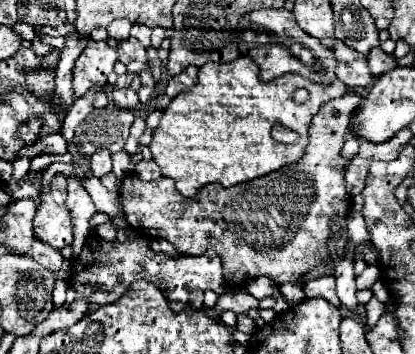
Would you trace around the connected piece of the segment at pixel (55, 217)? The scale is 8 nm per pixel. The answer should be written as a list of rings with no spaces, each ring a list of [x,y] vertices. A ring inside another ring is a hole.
[[[56,174],[50,182],[50,192],[36,200],[38,212],[34,216],[34,234],[54,248],[70,246],[74,240],[74,224],[66,206],[66,194],[66,176]]]

